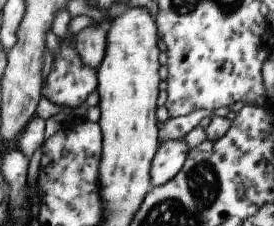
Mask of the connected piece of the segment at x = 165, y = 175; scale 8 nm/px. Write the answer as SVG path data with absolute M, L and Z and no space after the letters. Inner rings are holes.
M165 140L155 152L150 167L152 186L160 186L171 181L184 166L187 154L185 140Z

